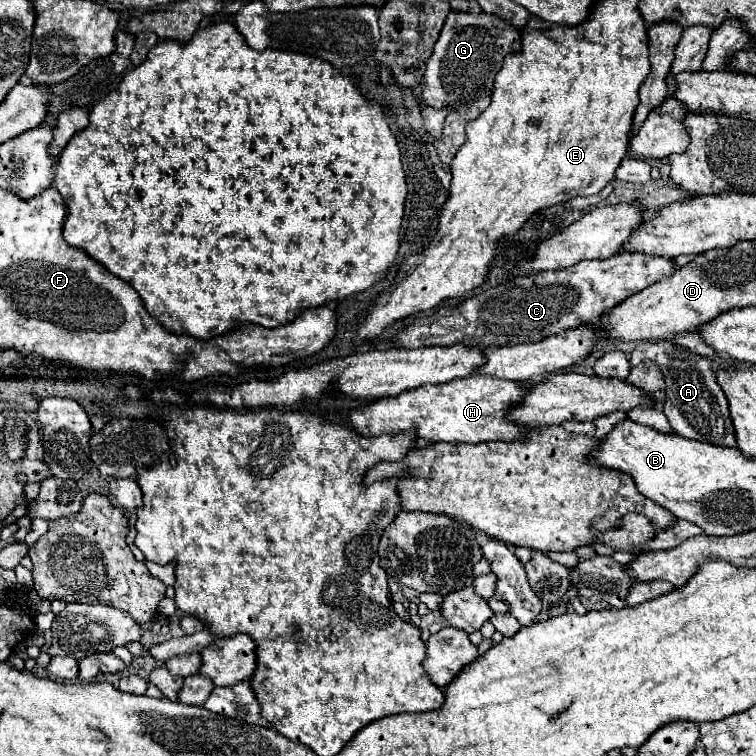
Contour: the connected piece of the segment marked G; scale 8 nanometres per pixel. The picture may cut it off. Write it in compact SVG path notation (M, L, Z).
M449 12L441 36L427 60L425 74L421 78L421 104L435 110L449 110L443 136L433 140L433 146L443 164L449 164L457 150L465 144L465 124L475 120L489 104L495 84L495 76L501 70L507 54L521 52L521 32L505 20L493 14L467 14Z

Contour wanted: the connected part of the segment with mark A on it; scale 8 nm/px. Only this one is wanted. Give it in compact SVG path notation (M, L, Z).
M657 340L637 344L635 350L629 354L629 360L631 366L637 366L641 362L653 362L663 370L667 394L663 412L677 434L689 440L699 440L715 446L735 446L735 428L729 416L727 398L715 380L715 372L709 358L699 356L689 348L677 346L671 340Z

